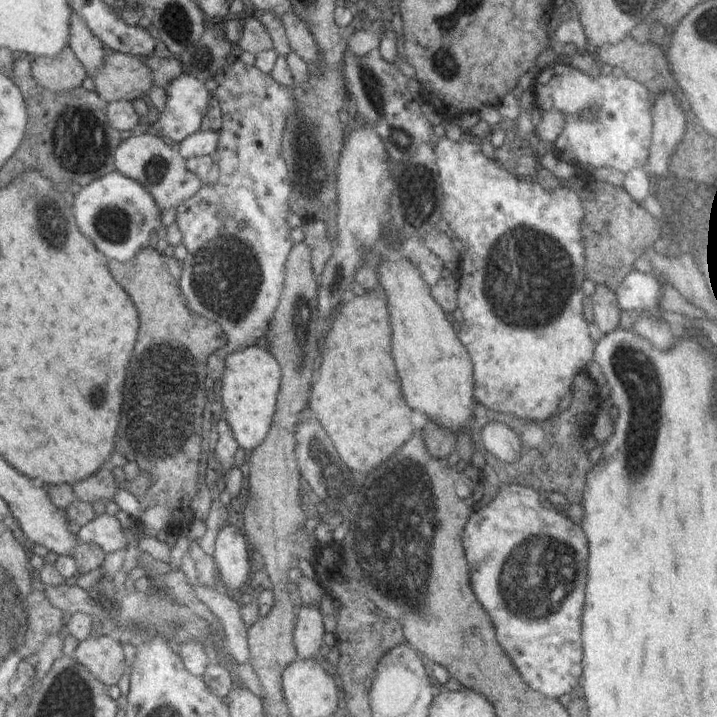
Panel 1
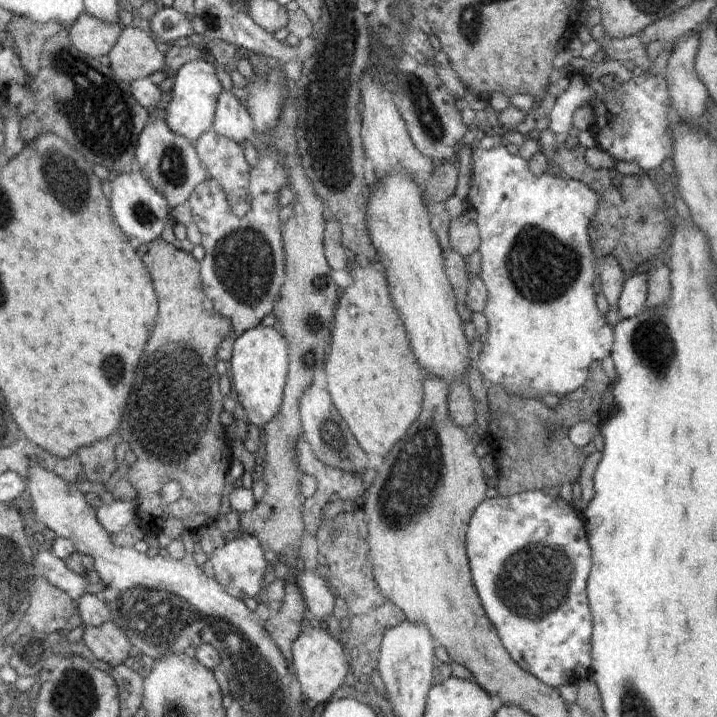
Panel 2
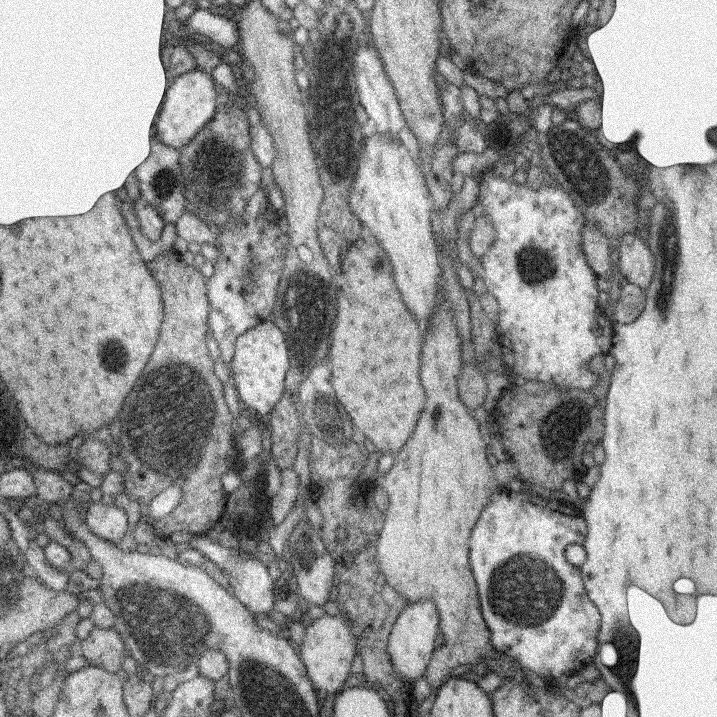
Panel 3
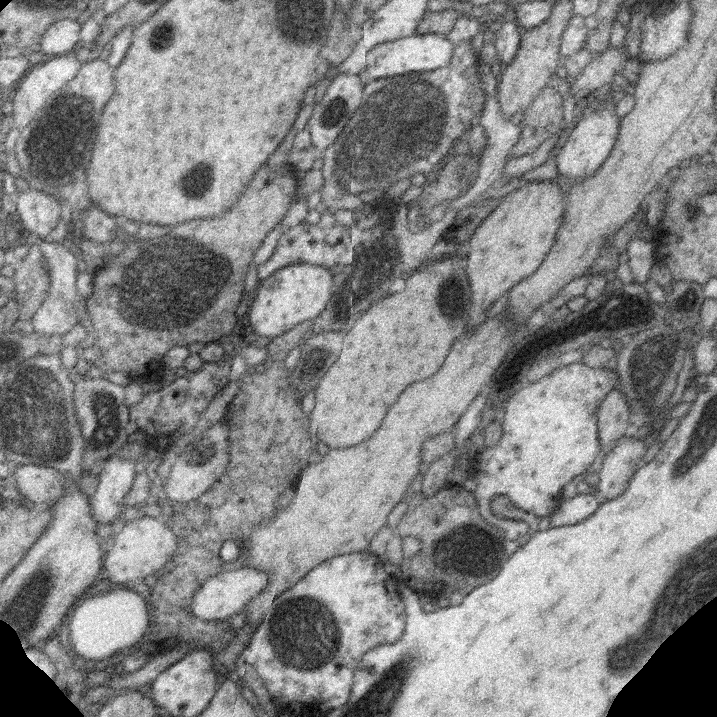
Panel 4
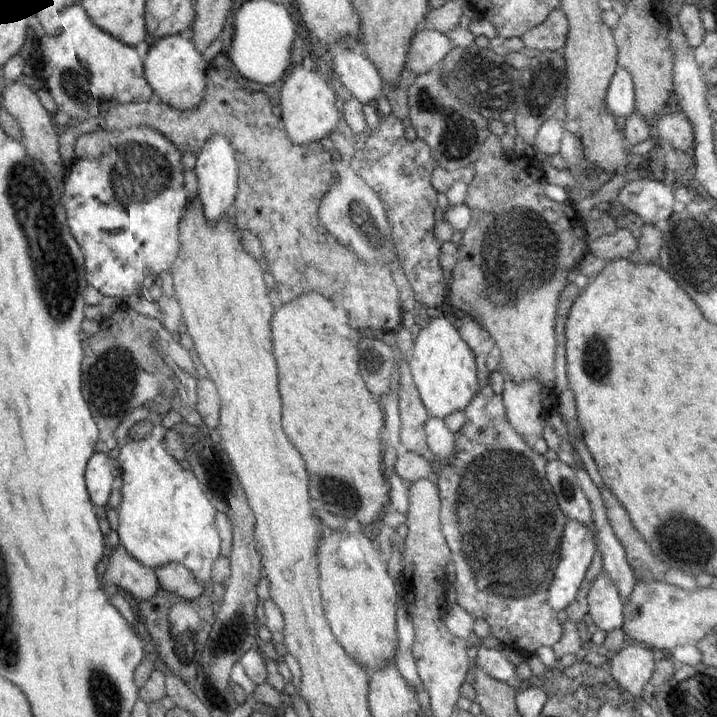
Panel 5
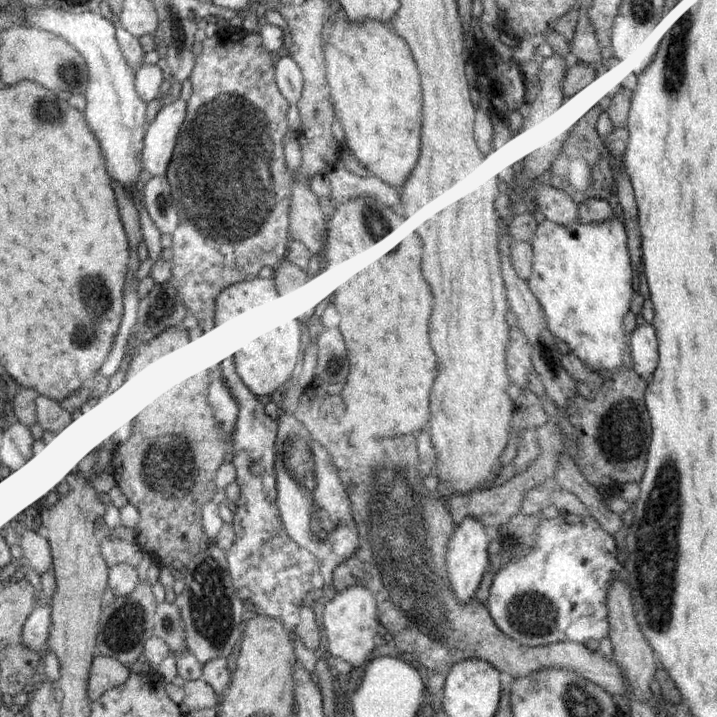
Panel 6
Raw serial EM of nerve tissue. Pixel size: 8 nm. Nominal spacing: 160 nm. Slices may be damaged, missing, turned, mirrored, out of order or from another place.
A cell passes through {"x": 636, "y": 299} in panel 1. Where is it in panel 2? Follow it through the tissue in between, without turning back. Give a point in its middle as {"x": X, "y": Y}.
{"x": 633, "y": 298}

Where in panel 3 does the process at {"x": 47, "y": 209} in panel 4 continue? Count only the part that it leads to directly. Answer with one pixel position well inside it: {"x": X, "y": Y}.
{"x": 19, "y": 484}

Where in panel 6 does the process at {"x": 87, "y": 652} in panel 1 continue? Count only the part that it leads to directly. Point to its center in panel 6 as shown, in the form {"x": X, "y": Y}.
{"x": 106, "y": 673}

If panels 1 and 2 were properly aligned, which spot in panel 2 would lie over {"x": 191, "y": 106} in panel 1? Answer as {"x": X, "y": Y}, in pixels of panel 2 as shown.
{"x": 209, "y": 88}

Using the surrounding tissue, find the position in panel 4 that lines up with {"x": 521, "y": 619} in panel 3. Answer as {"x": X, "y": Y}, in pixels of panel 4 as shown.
{"x": 287, "y": 649}

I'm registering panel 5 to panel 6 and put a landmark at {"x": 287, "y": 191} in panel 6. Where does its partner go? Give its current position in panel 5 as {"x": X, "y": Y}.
{"x": 436, "y": 517}

